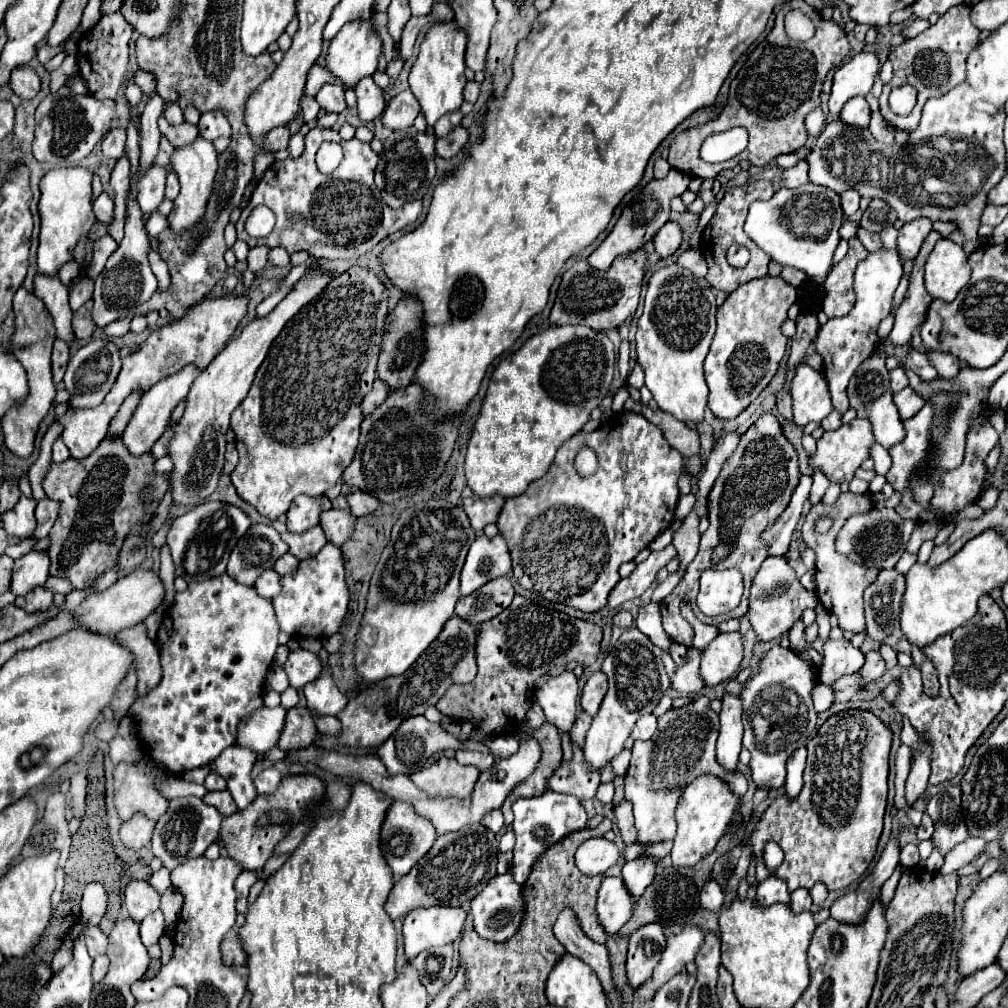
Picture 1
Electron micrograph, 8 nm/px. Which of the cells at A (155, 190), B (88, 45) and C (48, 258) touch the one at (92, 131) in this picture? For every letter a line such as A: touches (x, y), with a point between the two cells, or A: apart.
A: apart
B: touches (100, 98)
C: touches (61, 167)

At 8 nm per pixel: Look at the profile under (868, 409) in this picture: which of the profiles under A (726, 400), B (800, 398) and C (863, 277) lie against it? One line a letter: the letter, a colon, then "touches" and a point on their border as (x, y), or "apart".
A: apart
B: apart
C: touches (875, 344)

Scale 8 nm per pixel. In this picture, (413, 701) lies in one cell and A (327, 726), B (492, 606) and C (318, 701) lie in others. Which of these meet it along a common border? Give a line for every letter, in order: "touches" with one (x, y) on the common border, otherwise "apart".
A: touches (330, 733)
B: touches (465, 620)
C: touches (343, 708)

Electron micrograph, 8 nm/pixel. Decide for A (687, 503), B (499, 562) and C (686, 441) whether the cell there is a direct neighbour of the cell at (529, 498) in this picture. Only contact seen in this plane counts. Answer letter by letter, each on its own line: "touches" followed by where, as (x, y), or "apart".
A: touches (676, 505)
B: touches (509, 552)
C: touches (662, 433)

